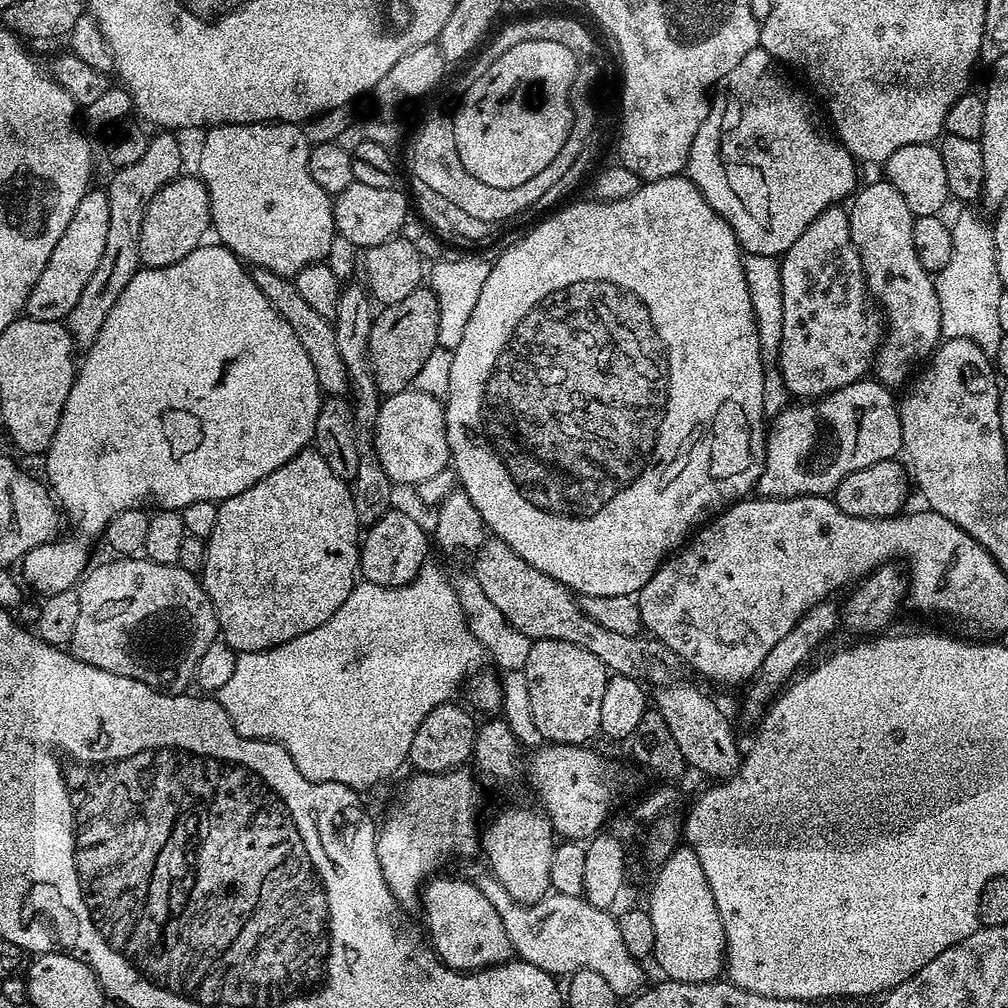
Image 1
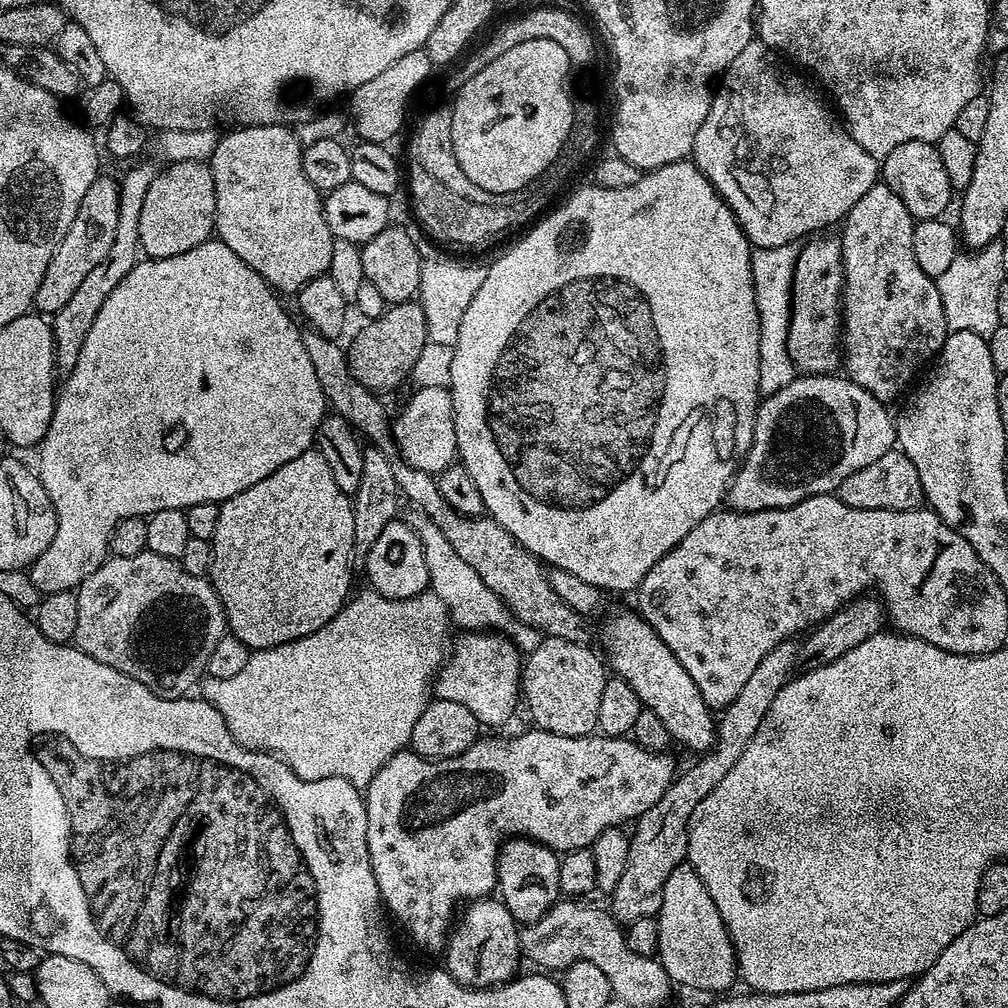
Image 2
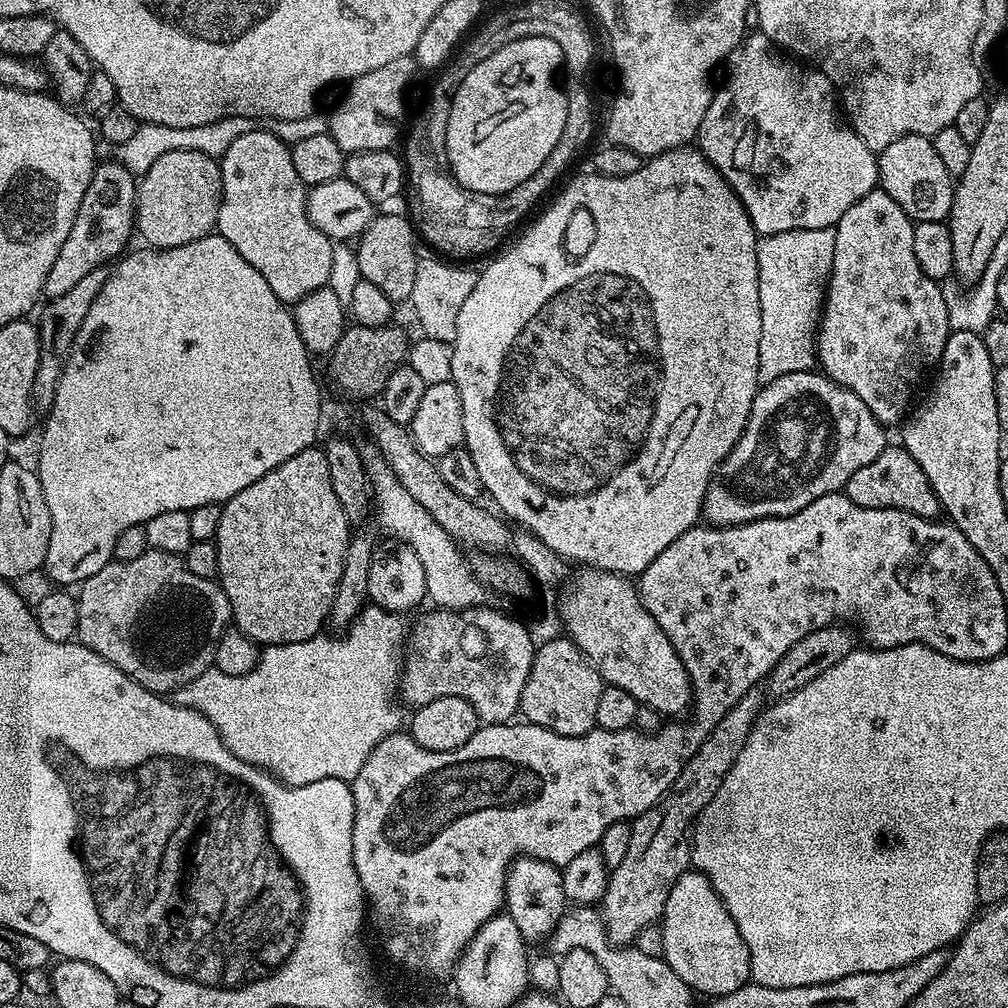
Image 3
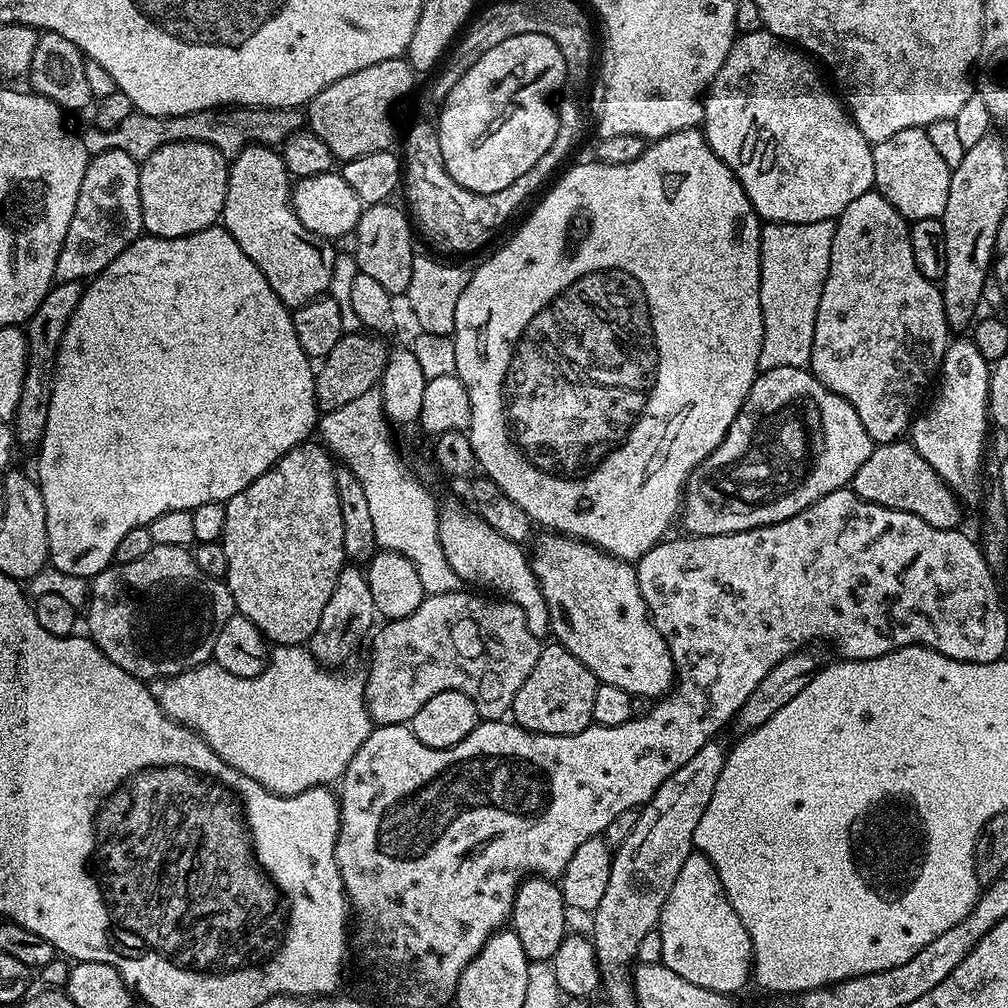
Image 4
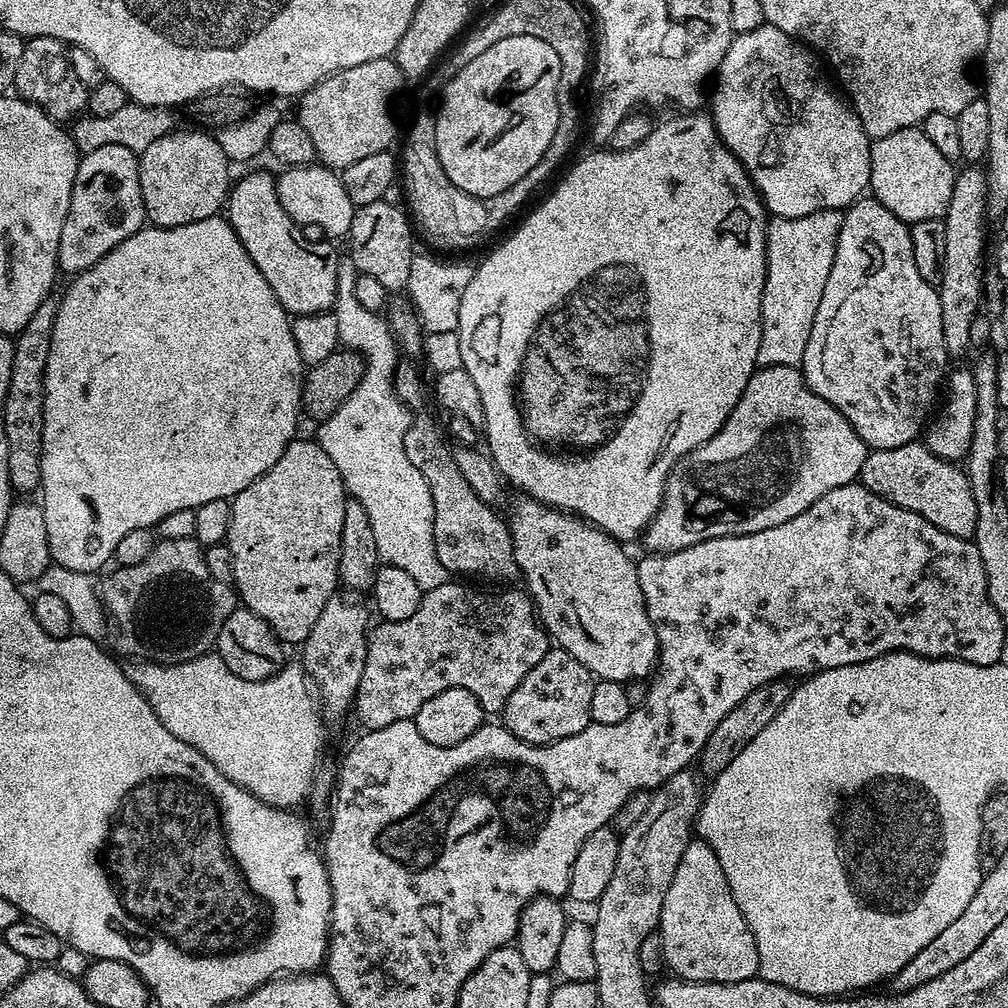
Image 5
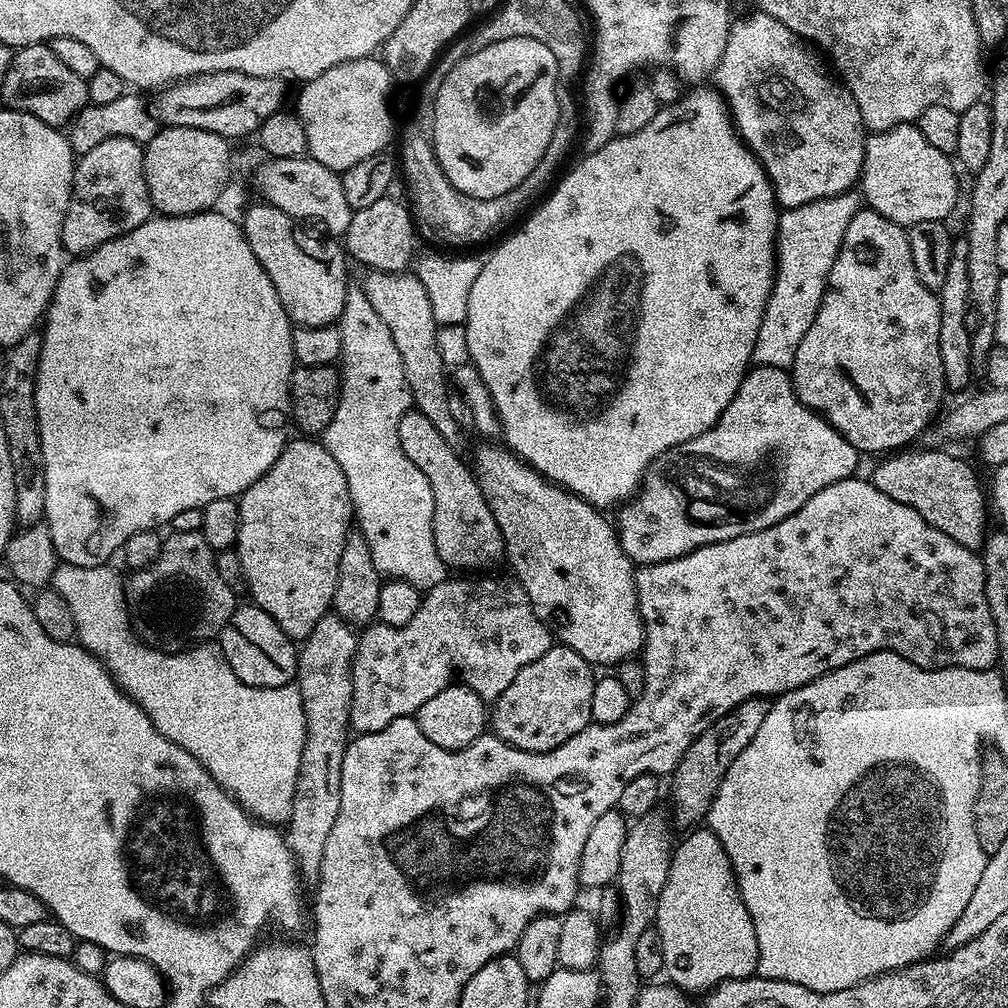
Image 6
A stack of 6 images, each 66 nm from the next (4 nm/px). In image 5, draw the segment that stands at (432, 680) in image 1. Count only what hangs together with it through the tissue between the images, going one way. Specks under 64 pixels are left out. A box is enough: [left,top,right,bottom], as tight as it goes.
[127,654,325,810]

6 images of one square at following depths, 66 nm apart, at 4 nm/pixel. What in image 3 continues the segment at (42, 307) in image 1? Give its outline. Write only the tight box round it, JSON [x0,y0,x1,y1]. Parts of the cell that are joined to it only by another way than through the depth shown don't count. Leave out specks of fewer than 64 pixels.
[43,158,137,300]

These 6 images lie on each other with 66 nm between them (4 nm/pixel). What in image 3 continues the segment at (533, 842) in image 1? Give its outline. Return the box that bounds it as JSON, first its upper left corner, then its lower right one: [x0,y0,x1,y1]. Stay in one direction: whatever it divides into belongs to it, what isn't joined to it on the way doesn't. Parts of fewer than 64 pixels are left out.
[504,856,566,946]

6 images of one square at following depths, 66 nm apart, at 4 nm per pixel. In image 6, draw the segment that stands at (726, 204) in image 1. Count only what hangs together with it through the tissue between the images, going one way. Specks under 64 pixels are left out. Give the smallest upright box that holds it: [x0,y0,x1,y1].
[714,10,866,209]

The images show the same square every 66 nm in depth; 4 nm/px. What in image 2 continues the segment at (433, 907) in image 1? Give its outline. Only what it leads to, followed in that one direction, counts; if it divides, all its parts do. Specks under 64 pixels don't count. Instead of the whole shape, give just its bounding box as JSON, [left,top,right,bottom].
[442,898,522,988]

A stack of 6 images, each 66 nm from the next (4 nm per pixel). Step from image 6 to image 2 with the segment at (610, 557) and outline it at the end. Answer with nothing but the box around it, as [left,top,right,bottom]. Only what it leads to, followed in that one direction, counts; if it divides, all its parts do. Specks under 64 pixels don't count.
[600,611,717,754]

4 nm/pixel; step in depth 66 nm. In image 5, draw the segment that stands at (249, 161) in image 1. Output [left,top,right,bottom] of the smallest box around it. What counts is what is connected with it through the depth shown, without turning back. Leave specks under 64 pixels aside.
[226,172,341,317]

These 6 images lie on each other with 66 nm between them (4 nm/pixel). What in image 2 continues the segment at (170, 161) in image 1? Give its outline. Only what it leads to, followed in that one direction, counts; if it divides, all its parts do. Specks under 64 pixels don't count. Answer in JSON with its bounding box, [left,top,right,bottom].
[50,164,157,374]

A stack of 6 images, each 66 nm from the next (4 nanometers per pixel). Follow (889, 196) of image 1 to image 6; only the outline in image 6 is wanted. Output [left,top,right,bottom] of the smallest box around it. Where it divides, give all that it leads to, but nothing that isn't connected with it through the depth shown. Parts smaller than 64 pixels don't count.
[790,207,946,454]

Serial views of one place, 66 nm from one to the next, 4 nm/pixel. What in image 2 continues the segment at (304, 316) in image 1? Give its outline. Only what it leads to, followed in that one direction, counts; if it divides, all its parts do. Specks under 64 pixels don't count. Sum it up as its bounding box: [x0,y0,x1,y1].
[301,330,397,458]

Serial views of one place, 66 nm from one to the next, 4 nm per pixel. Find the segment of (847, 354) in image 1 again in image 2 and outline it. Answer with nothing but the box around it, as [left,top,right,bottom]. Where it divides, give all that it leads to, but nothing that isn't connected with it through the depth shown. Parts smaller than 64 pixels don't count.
[788,234,844,376]

